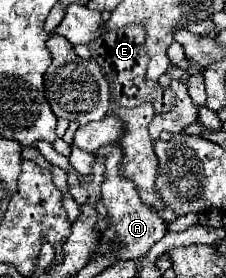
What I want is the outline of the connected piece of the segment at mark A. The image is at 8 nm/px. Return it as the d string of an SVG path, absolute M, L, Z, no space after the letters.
M109 144L105 148L99 148L95 152L95 156L103 156L105 160L105 180L101 184L101 196L103 196L103 204L109 210L109 228L105 230L105 240L111 242L121 242L123 248L119 250L109 250L107 244L101 244L101 254L113 252L117 258L121 260L135 260L145 256L145 252L149 252L149 248L159 242L165 232L167 232L167 222L157 214L155 208L149 208L147 204L143 204L143 200L139 198L139 190L135 188L135 184L131 180L127 180L125 176L119 174L119 164L121 164L121 148L117 144Z

